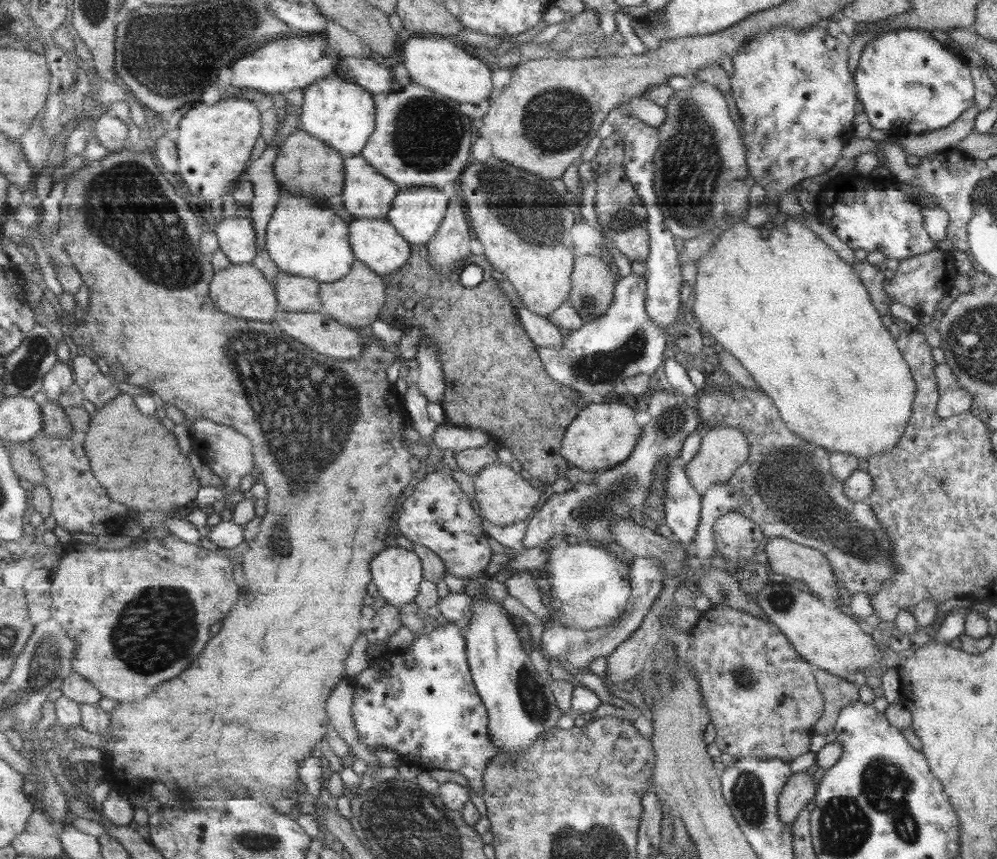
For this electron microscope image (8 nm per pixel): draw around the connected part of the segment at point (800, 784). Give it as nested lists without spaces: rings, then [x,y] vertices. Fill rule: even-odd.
[[[808,772],[792,773],[778,797],[780,822],[788,828],[794,826],[796,816],[806,809],[810,800],[816,796],[815,780]]]

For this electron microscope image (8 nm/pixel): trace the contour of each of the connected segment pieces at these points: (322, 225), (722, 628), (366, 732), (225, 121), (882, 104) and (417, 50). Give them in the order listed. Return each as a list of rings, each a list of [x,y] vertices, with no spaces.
[[[279,203],[267,238],[267,250],[283,272],[315,278],[322,283],[346,278],[358,260],[351,243],[351,223],[334,210],[314,206],[284,206]]]
[[[716,604],[698,620],[698,627],[690,633],[690,639],[692,646],[688,660],[692,667],[698,671],[698,681],[700,681],[702,695],[704,695],[706,706],[709,707],[713,726],[716,730],[715,743],[722,752],[732,755],[736,760],[742,757],[779,758],[789,763],[796,756],[810,751],[810,740],[815,734],[813,727],[822,717],[825,708],[824,698],[813,675],[814,666],[806,662],[800,654],[797,654],[797,651],[792,647],[786,635],[782,634],[782,631],[769,620],[757,618],[757,616],[747,614],[747,612],[742,612],[725,604]]]
[[[452,621],[444,626],[438,626],[431,634],[426,634],[417,639],[408,651],[386,654],[386,656],[380,656],[376,660],[371,660],[368,668],[362,671],[358,675],[358,678],[352,679],[353,686],[356,690],[353,714],[360,740],[370,746],[372,750],[392,750],[400,754],[403,764],[418,765],[424,770],[431,771],[434,768],[438,768],[440,770],[460,772],[468,778],[471,790],[482,795],[486,790],[486,769],[488,769],[490,761],[494,760],[500,754],[500,748],[493,742],[493,732],[489,728],[491,724],[489,707],[486,706],[480,690],[478,690],[477,682],[471,670],[468,647],[469,643],[466,632],[464,631],[464,625],[461,622]]]
[[[226,98],[216,106],[200,104],[190,110],[182,120],[180,142],[178,142],[181,176],[187,183],[194,197],[202,196],[207,202],[223,199],[233,192],[241,176],[246,176],[248,162],[254,148],[262,137],[263,113],[250,100]]]
[[[895,29],[870,39],[862,50],[853,79],[857,99],[864,104],[864,112],[872,129],[886,131],[891,138],[944,129],[968,108],[976,107],[975,86],[969,64],[923,29]]]
[[[412,37],[402,46],[403,64],[408,68],[413,82],[438,90],[448,98],[468,104],[490,103],[496,90],[494,86],[494,68],[484,60],[472,56],[468,50],[456,46],[454,42],[436,40],[434,37]]]

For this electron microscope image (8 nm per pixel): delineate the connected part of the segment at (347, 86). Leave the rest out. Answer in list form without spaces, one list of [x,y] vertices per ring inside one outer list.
[[[335,74],[308,86],[305,96],[302,129],[336,148],[344,158],[364,154],[377,130],[377,102],[371,91]]]

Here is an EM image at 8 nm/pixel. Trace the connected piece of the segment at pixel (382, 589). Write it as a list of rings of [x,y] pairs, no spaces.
[[[388,546],[373,560],[373,579],[379,587],[379,593],[389,604],[403,608],[417,601],[421,594],[421,584],[425,582],[425,567],[420,555],[413,550],[399,546]]]

